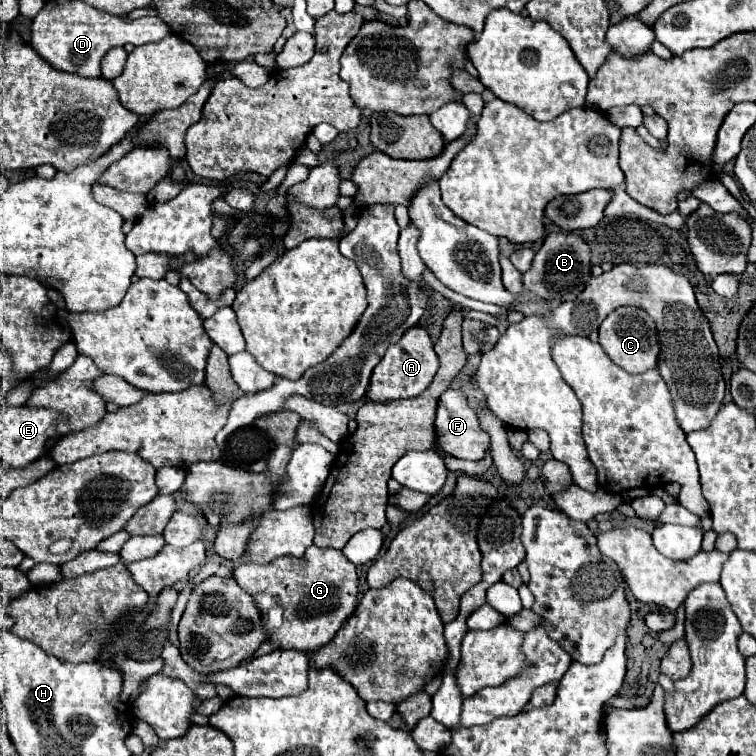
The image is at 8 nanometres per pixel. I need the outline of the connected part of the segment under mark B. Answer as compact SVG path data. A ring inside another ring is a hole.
M550 234L544 238L542 248L536 252L532 268L524 274L524 288L554 304L574 300L592 278L590 268L590 252L582 238L574 234Z

